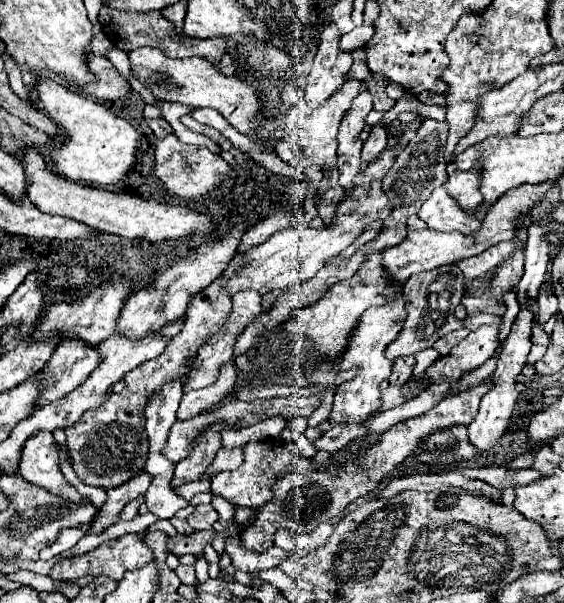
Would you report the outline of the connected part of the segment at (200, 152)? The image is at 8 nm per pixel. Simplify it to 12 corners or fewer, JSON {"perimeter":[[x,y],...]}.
{"perimeter":[[175,133],[155,145],[155,177],[179,197],[199,197],[229,175],[205,145]]}

